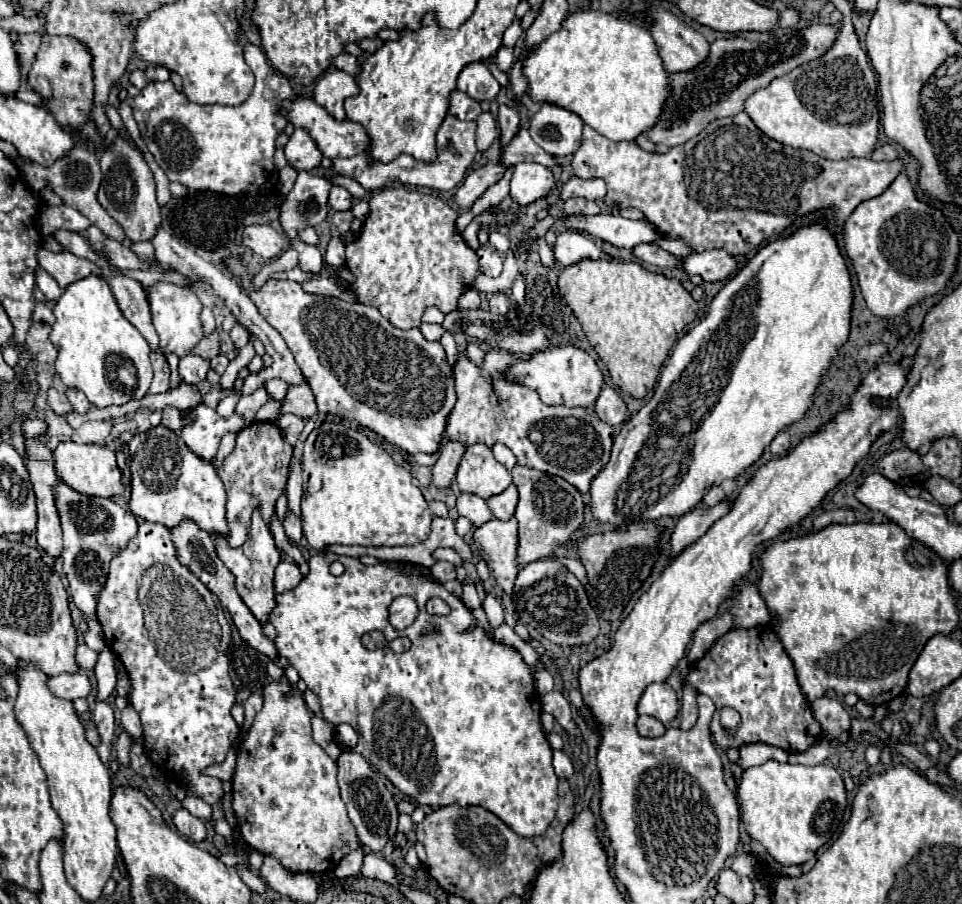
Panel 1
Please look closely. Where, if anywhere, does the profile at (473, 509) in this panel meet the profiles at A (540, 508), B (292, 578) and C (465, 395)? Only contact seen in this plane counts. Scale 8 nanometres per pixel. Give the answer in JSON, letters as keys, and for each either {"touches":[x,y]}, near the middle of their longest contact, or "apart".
{"A":"apart","B":"apart","C":"apart"}

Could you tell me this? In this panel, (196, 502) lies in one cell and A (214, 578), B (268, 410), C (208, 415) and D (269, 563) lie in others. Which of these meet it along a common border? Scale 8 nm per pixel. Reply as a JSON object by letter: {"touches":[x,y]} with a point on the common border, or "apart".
{"A":{"touches":[196,525]},"B":"apart","C":{"touches":[192,450]},"D":{"touches":[220,533]}}

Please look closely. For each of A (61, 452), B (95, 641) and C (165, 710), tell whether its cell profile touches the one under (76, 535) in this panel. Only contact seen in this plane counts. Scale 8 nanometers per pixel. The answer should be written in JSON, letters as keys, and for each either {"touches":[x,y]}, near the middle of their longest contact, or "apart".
{"A":{"touches":[83,493]},"B":{"touches":[90,618]},"C":{"touches":[109,569]}}

